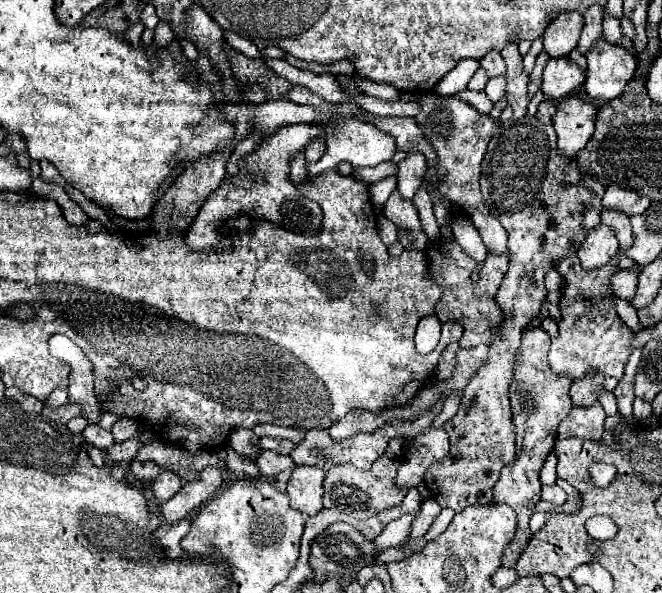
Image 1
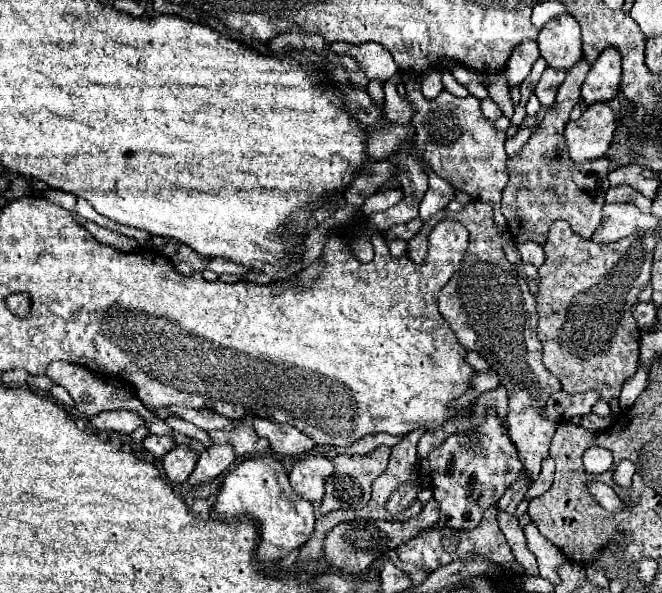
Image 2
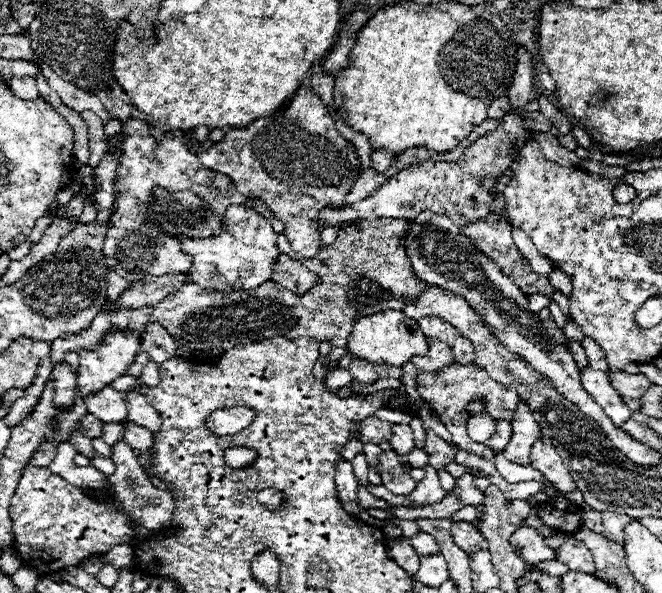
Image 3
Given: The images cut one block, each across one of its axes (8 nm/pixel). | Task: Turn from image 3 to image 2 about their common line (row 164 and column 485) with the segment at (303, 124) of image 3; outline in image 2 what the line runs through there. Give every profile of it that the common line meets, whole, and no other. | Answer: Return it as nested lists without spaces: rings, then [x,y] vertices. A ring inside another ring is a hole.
[[[472,202],[466,204],[462,212],[456,212],[458,216],[454,220],[468,220],[468,232],[470,232],[470,248],[466,252],[466,278],[464,278],[464,298],[460,298],[458,294],[442,294],[438,298],[438,310],[444,316],[444,320],[450,324],[450,328],[454,330],[454,334],[458,336],[460,344],[466,350],[476,350],[478,354],[482,354],[486,358],[486,362],[492,366],[492,370],[496,370],[500,384],[506,386],[508,390],[508,434],[512,438],[512,442],[518,448],[518,458],[524,466],[524,472],[528,474],[528,480],[534,482],[540,474],[540,462],[544,458],[548,458],[548,448],[550,448],[550,440],[556,432],[556,422],[546,420],[544,418],[544,406],[548,396],[552,396],[554,392],[560,390],[560,382],[546,370],[546,366],[542,364],[542,344],[538,340],[536,334],[536,324],[538,324],[538,312],[536,312],[536,298],[530,294],[528,284],[520,278],[520,274],[516,272],[516,268],[506,260],[504,256],[504,236],[498,236],[498,230],[494,226],[492,220],[492,206],[484,204],[484,202]],[[476,266],[480,266],[480,278],[468,278],[468,276],[476,276]]]

